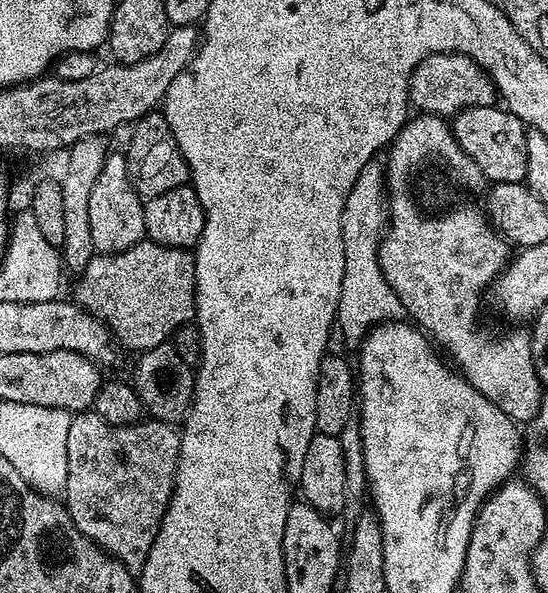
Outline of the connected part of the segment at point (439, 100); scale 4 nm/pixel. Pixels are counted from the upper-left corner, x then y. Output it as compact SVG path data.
M434 53L424 59L410 76L411 106L419 105L419 110L435 115L453 115L459 109L492 105L496 101L496 88L489 73L463 53Z

